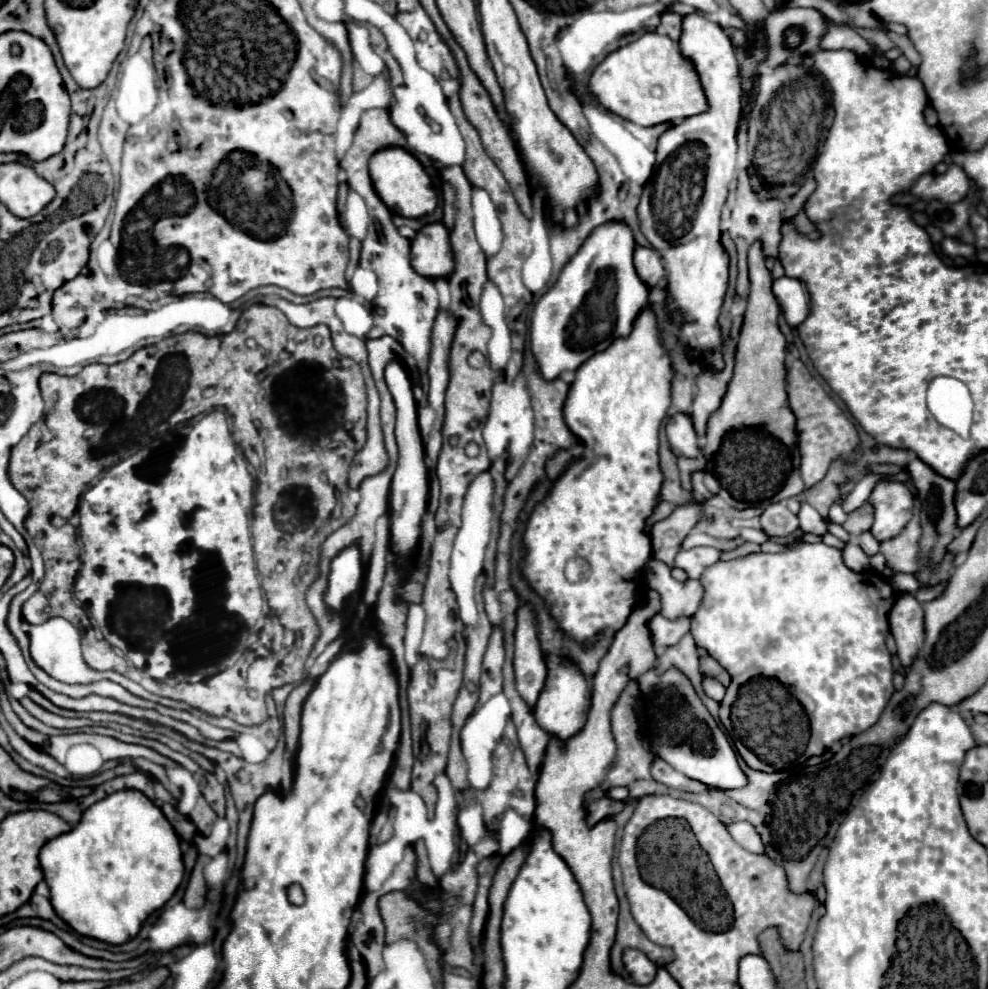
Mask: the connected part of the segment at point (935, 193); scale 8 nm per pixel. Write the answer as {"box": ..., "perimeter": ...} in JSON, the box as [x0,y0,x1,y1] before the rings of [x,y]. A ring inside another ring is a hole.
{"box":[911,164,969,204],"perimeter":[[[951,164],[943,176],[929,178],[929,174],[923,174],[911,188],[911,194],[923,200],[939,198],[945,204],[955,204],[963,200],[967,192],[969,192],[969,178],[965,170],[957,164]]]}

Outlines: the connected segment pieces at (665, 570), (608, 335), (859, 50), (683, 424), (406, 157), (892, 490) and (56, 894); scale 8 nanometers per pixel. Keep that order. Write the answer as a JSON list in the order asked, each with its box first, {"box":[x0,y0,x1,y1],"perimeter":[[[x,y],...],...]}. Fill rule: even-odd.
[{"box":[643,558,703,620],"perimeter":[[[649,558],[643,582],[661,594],[661,614],[669,620],[679,616],[693,616],[703,602],[703,584],[699,580],[677,582],[667,564]]]},{"box":[531,220,649,380],"perimeter":[[[613,220],[605,222],[605,226],[597,226],[597,230],[589,234],[579,252],[565,264],[553,288],[549,288],[549,292],[539,298],[531,316],[531,352],[545,380],[555,380],[565,370],[575,372],[593,354],[609,348],[609,344],[617,336],[627,336],[631,332],[633,318],[649,298],[649,286],[645,286],[641,278],[637,278],[633,266],[633,250],[635,238],[629,224],[625,224],[623,220]]]},{"box":[821,20,871,58],"perimeter":[[[829,20],[829,30],[825,38],[821,40],[821,48],[825,50],[853,50],[861,58],[871,58],[871,46],[867,44],[865,38],[861,38],[851,26],[837,26],[835,22]]]},{"box":[667,414,701,456],"perimeter":[[[675,414],[667,422],[667,438],[673,450],[679,450],[685,456],[697,456],[701,450],[697,446],[697,436],[687,414]]]},{"box":[369,148,437,218],"perimeter":[[[383,148],[369,160],[369,174],[373,188],[389,208],[391,214],[401,214],[405,218],[421,218],[437,208],[437,192],[433,188],[431,176],[419,164],[419,160],[403,148]]]},{"box":[867,480,913,542],"perimeter":[[[879,480],[867,502],[873,506],[871,534],[879,542],[897,538],[913,516],[913,494],[903,482]]]},{"box":[39,790,183,944],"perimeter":[[[137,790],[113,792],[111,796],[95,802],[85,810],[81,822],[71,832],[49,840],[41,848],[39,862],[51,890],[49,898],[55,912],[75,932],[109,944],[125,944],[129,938],[135,938],[147,916],[163,908],[183,880],[179,836],[163,816],[161,808]]]}]

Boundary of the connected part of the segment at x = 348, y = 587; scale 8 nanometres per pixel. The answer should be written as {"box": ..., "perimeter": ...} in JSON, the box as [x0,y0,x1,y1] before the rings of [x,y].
{"box":[325,546,365,610],"perimeter":[[[357,546],[345,548],[331,562],[329,588],[327,588],[327,594],[325,594],[325,602],[331,608],[339,610],[345,600],[361,594],[363,582],[365,582],[365,566],[361,562],[359,548]]]}

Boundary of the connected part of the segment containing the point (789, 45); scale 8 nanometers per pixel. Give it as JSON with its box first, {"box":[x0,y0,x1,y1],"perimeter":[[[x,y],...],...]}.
{"box":[783,26,803,50],"perimeter":[[[789,26],[787,30],[785,30],[785,34],[783,34],[783,46],[787,48],[787,50],[795,50],[801,42],[803,42],[803,30],[799,28],[799,26]]]}

